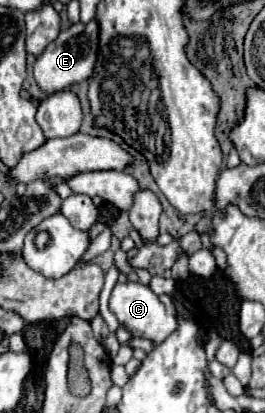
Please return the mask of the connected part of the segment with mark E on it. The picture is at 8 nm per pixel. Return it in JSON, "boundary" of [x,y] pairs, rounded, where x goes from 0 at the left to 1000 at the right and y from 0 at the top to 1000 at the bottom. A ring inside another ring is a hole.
{"boundary":[[[340,51],[332,61],[287,56],[264,70],[234,75],[128,153],[128,191],[143,211],[158,215],[158,225],[196,230],[264,206],[325,196],[355,172],[362,123],[370,123],[370,56],[362,51]]]}

